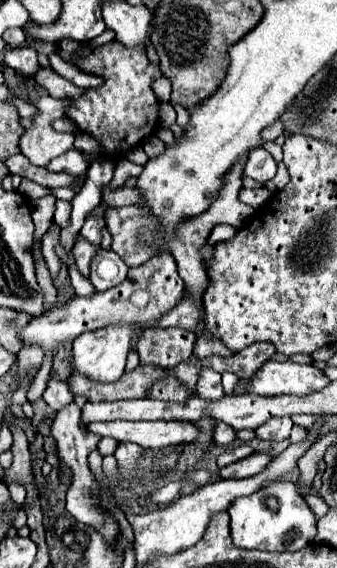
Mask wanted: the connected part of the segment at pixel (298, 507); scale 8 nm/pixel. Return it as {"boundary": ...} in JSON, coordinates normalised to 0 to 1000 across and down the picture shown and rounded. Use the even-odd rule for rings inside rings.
{"boundary":[[[831,845],[807,849],[748,873],[706,877],[682,898],[682,937],[700,961],[730,968],[789,968],[789,972],[878,972],[932,954],[938,912],[902,873],[884,866],[878,852]]]}

